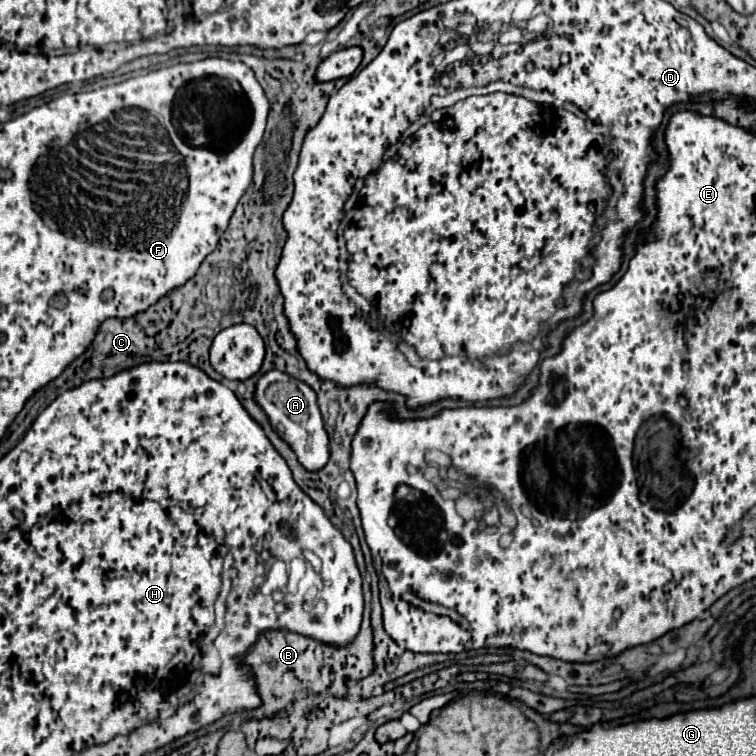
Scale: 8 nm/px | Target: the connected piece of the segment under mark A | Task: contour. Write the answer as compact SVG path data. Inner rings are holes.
M270 370L258 378L254 400L266 412L274 432L296 452L300 464L306 470L316 472L328 462L328 434L324 430L324 422L316 404L316 394L310 386L280 370Z

